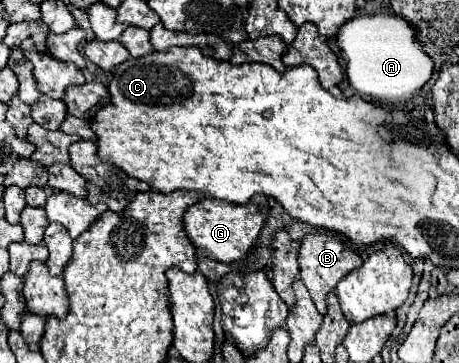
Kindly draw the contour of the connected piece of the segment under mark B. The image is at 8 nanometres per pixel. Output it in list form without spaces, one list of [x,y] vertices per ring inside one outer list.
[[[317,232],[317,234],[309,234],[301,246],[299,246],[299,270],[301,270],[301,280],[305,282],[319,314],[325,314],[325,298],[329,292],[335,290],[337,282],[343,280],[345,276],[349,276],[359,264],[361,264],[361,256],[357,252],[353,252],[341,238],[337,238],[335,234],[323,234],[323,232]]]

